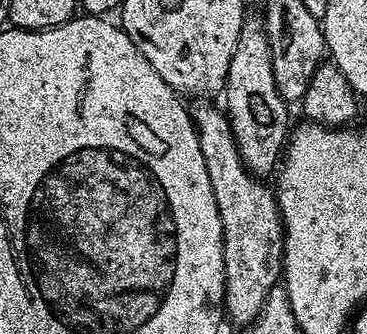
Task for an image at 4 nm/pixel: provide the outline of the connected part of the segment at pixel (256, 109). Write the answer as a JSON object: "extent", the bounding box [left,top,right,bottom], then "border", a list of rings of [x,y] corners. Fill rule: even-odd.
{"extent":[223,20,291,179],"border":[[[247,20],[239,32],[239,44],[235,44],[235,56],[231,56],[231,68],[227,68],[223,109],[229,117],[231,132],[239,148],[239,156],[245,167],[257,178],[268,179],[278,169],[291,133],[291,117],[288,102],[275,84],[275,72],[271,68],[271,48],[260,21]]]}

